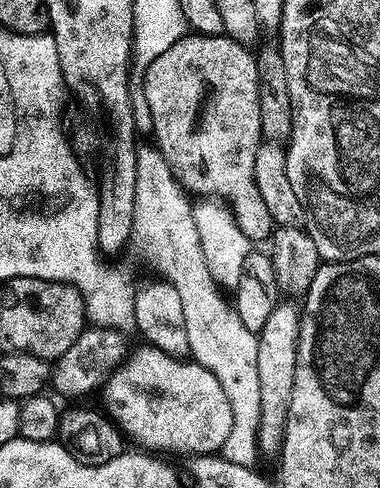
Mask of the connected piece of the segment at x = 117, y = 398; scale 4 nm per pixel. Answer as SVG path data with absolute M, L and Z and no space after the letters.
M147 343L141 346L141 349L133 350L128 360L114 370L102 386L104 403L111 420L125 434L133 433L150 451L169 449L172 453L188 453L187 455L219 454L230 436L230 427L234 427L230 399L226 399L226 391L222 391L222 383L214 379L211 369L202 367L196 361L171 357L169 353L163 353Z

